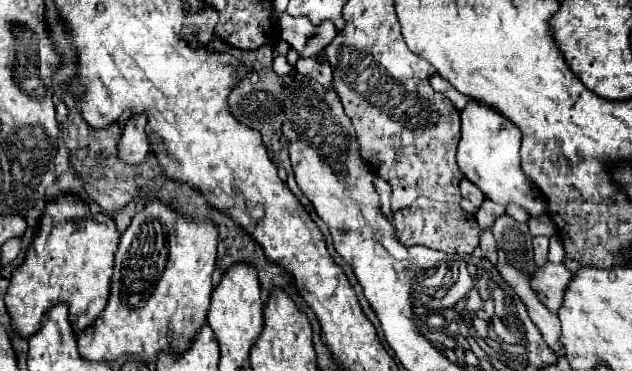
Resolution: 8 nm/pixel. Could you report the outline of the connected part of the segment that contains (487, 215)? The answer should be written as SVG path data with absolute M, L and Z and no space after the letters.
M486 198L486 200L482 202L478 214L476 214L476 220L478 220L480 228L486 230L486 228L492 228L494 220L496 220L498 216L502 216L502 214L504 214L504 206L500 206L500 204L496 204L496 202L492 202L492 200Z

